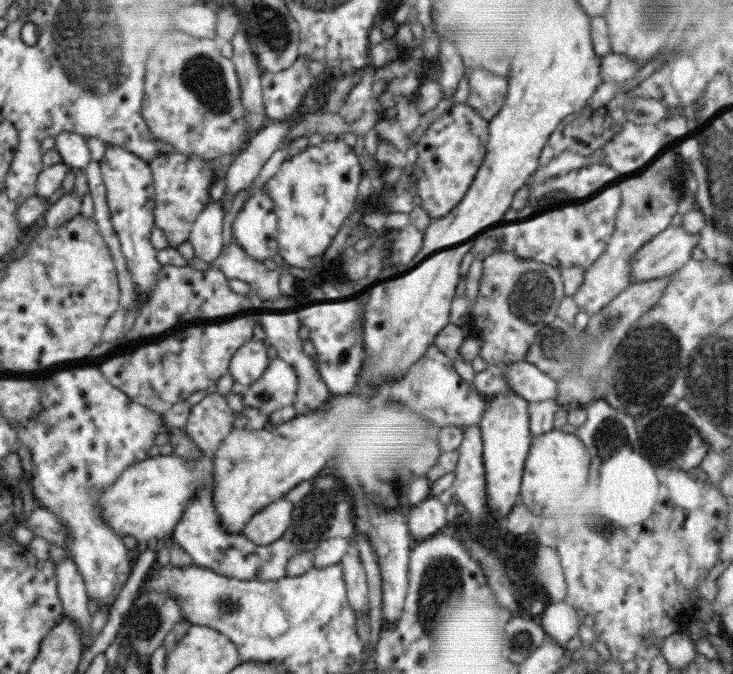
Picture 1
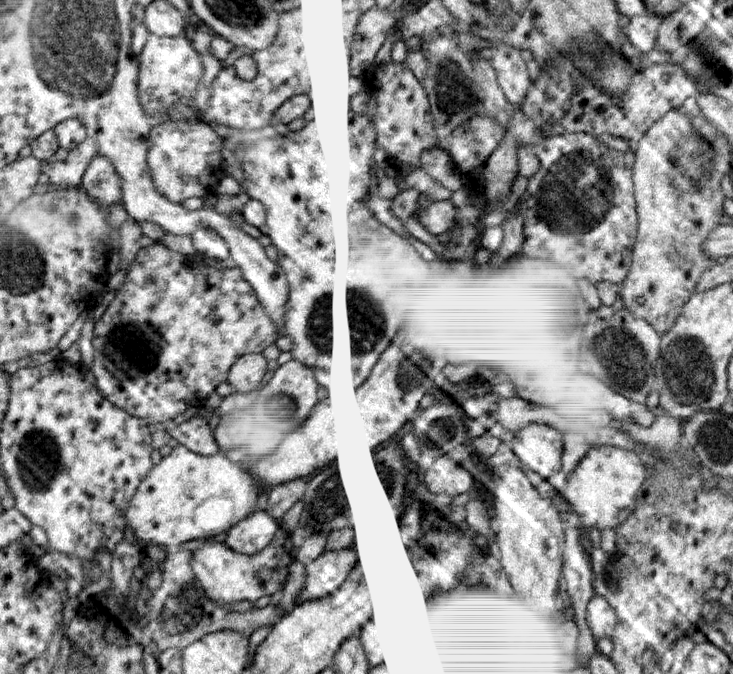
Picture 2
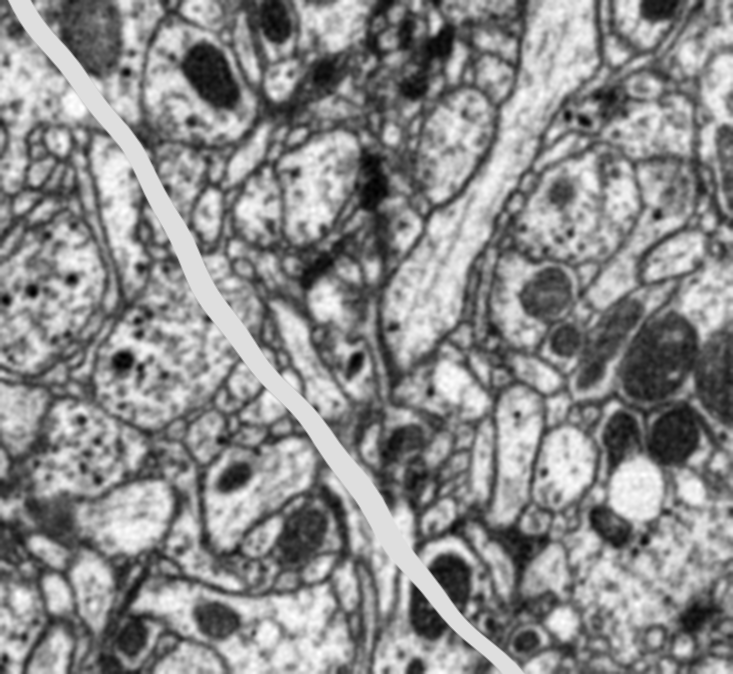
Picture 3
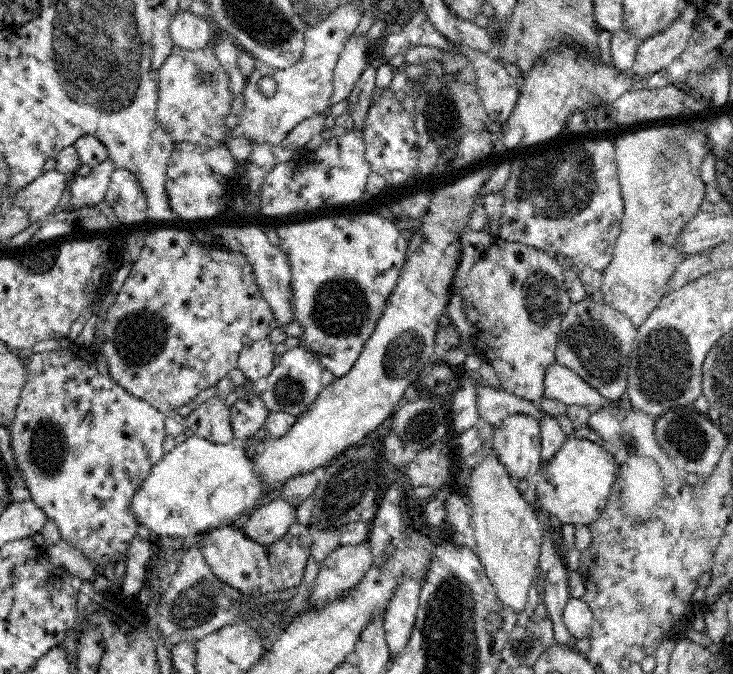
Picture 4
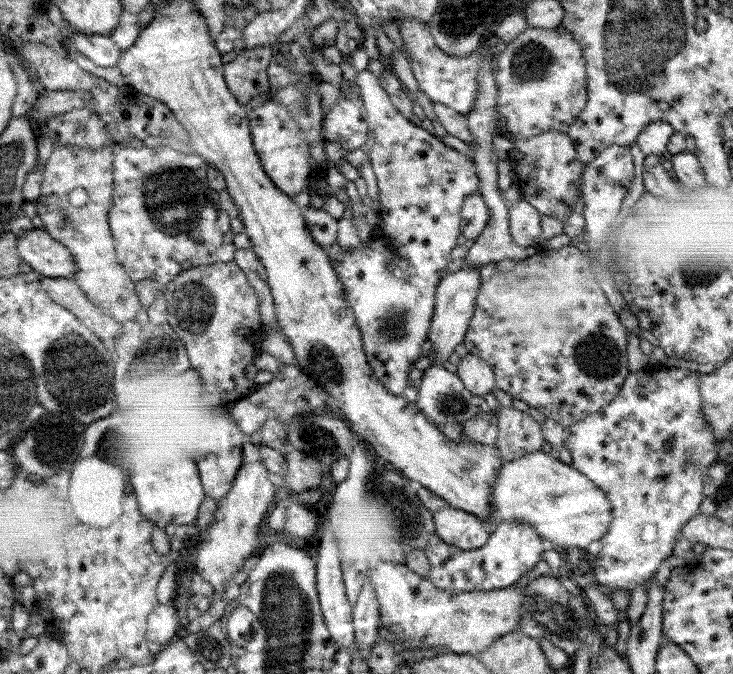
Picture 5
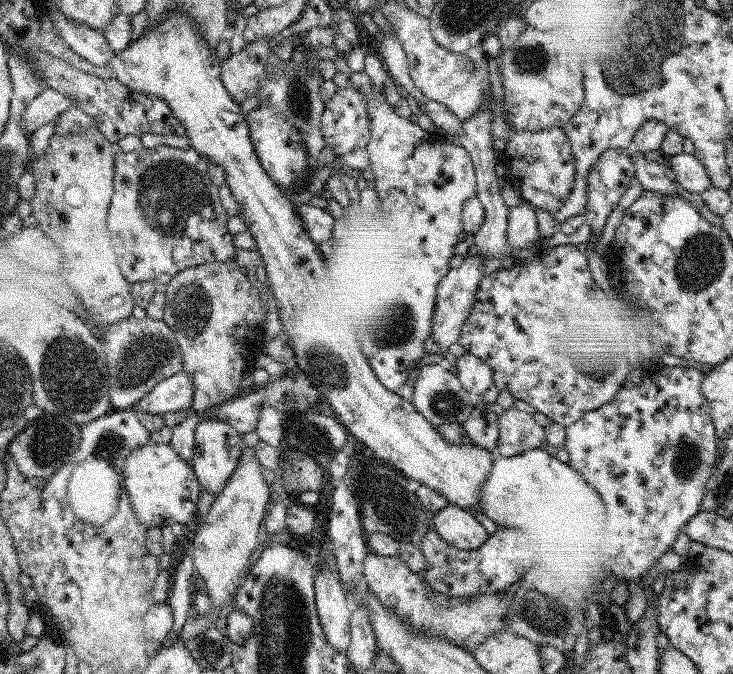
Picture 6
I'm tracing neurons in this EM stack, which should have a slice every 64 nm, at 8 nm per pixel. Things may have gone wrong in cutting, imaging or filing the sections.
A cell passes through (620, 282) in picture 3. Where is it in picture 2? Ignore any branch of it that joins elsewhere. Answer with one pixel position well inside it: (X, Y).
(678, 168)

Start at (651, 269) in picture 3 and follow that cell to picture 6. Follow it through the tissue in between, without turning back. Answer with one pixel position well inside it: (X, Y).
(30, 245)

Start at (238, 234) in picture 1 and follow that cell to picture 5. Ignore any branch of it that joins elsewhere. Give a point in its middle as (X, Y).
(474, 216)

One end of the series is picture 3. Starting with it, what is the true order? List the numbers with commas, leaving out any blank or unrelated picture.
3, 1, 5, 6, 4, 2

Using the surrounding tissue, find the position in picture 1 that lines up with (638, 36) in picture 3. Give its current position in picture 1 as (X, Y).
(629, 56)

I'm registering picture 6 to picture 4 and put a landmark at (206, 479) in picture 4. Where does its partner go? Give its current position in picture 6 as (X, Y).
(524, 488)

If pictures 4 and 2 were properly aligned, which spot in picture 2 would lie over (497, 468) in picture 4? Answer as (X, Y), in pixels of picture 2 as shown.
(514, 472)

